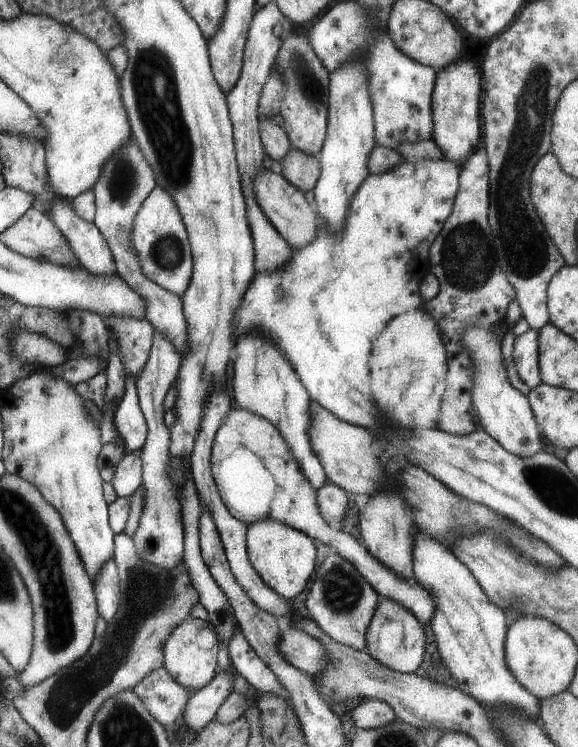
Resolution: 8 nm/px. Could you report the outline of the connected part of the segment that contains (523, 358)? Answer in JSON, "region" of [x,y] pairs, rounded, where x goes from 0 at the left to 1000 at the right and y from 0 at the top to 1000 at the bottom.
{"region":[[[915,439],[908,447],[891,450],[888,461],[888,487],[894,493],[898,506],[915,517],[926,519],[936,514],[933,498],[933,442]]]}

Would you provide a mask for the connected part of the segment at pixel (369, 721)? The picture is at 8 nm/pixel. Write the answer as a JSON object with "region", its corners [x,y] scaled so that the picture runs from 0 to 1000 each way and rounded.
{"region":[[[628,937],[625,942],[618,942],[607,953],[607,964],[621,977],[638,977],[638,975],[656,975],[666,972],[673,967],[680,967],[687,959],[680,953],[680,948],[670,940],[659,937]]]}

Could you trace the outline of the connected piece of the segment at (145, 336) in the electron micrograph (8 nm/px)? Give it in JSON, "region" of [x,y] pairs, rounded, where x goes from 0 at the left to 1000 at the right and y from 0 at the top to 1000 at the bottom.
{"region":[[[182,426],[178,434],[185,442],[196,442],[206,458],[209,485],[216,490],[216,498],[223,503],[240,503],[251,485],[258,482],[268,439],[265,434],[251,428],[209,428],[209,426]]]}

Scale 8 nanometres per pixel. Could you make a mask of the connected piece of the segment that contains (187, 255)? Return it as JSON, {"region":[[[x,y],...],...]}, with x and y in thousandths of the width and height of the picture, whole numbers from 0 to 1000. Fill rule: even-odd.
{"region":[[[268,249],[261,254],[261,260],[247,268],[247,273],[230,295],[227,327],[234,332],[247,367],[272,383],[279,383],[289,391],[313,399],[330,378],[334,345],[330,345],[330,327],[327,327],[324,305],[317,300],[317,292],[310,286],[303,268],[296,265],[296,260],[289,254]]]}

